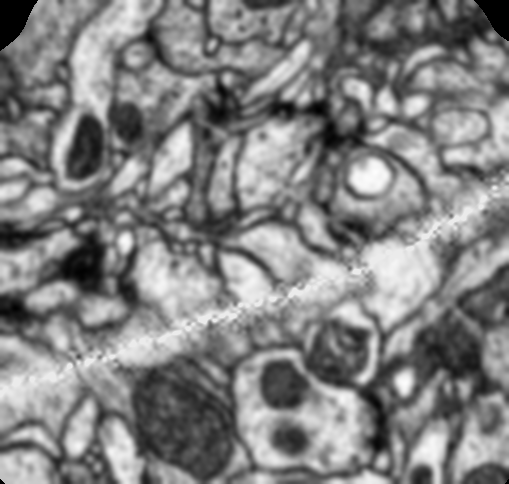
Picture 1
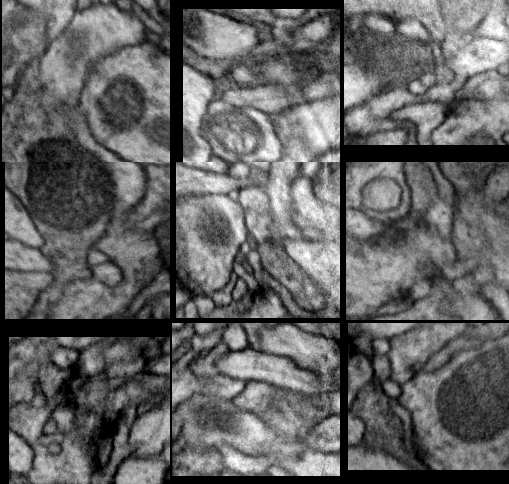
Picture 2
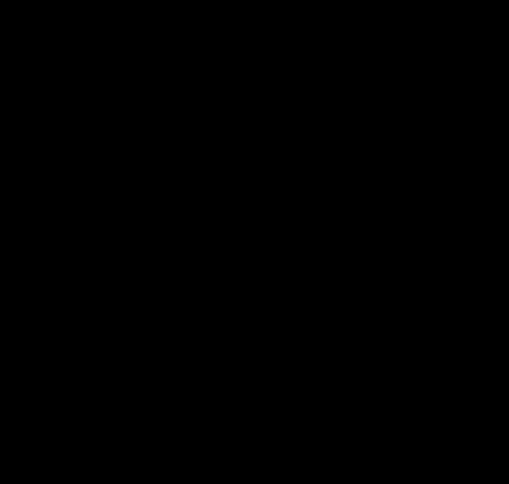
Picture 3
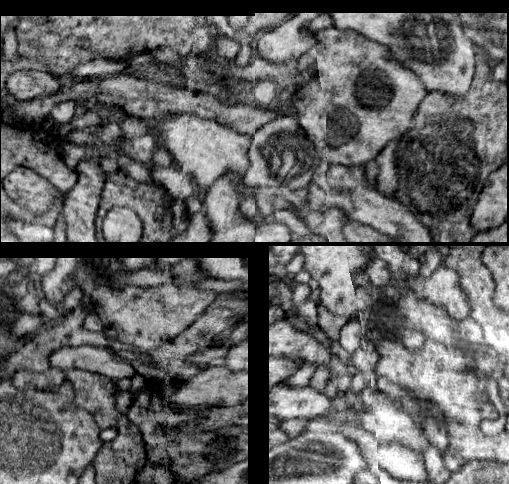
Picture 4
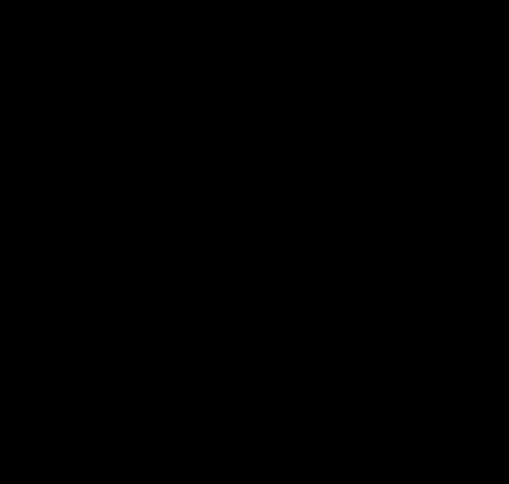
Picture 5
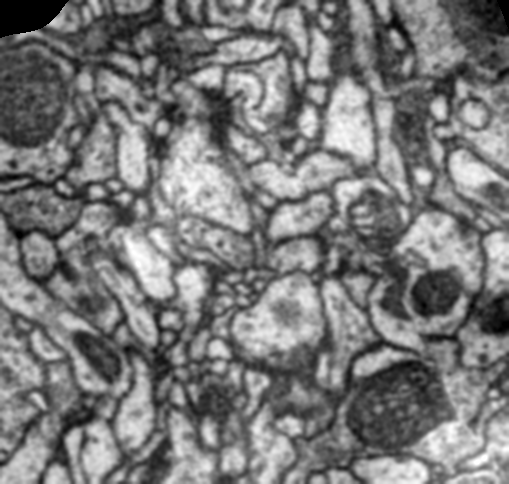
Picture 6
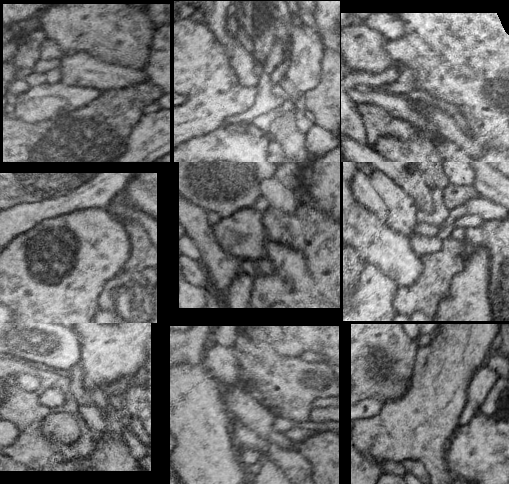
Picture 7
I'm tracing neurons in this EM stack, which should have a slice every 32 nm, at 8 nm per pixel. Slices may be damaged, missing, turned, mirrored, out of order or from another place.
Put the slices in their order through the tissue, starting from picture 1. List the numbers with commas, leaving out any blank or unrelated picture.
1, 4, 6, 2, 7

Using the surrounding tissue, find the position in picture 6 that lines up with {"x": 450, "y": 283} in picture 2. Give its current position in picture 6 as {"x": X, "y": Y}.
{"x": 153, "y": 101}

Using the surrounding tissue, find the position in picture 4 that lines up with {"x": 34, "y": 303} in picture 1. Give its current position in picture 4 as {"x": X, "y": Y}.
{"x": 439, "y": 323}

